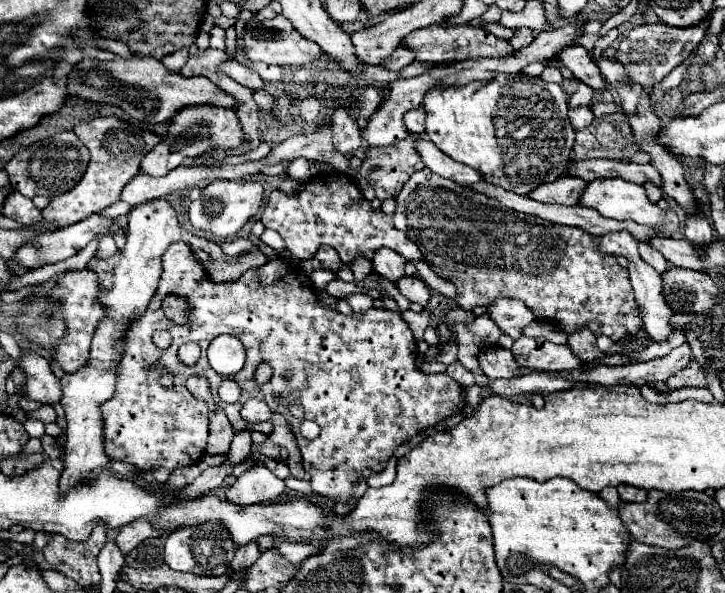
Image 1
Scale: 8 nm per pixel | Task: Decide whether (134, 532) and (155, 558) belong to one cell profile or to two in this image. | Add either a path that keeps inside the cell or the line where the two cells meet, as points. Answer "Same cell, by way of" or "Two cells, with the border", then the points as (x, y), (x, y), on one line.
Two cells, with the border (124, 554), (129, 554), (136, 546), (140, 546), (148, 538), (161, 538), (164, 536)

